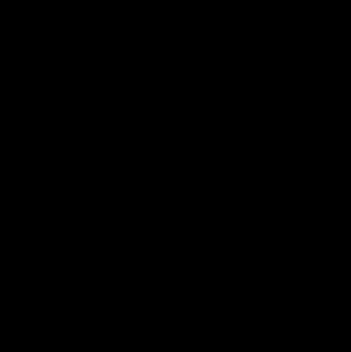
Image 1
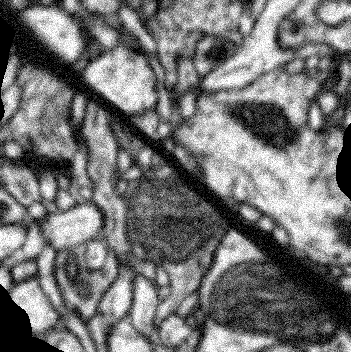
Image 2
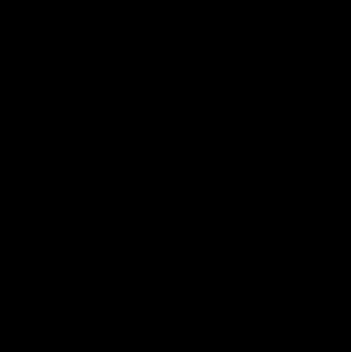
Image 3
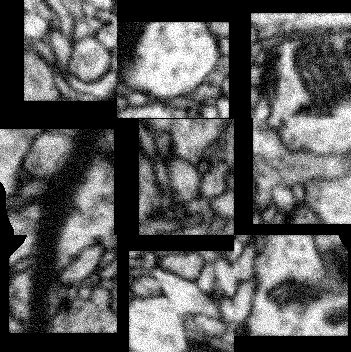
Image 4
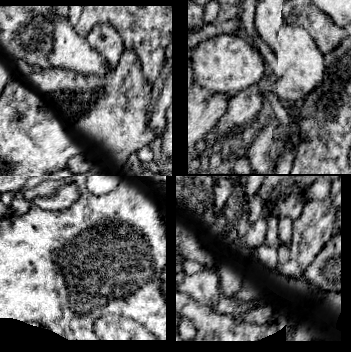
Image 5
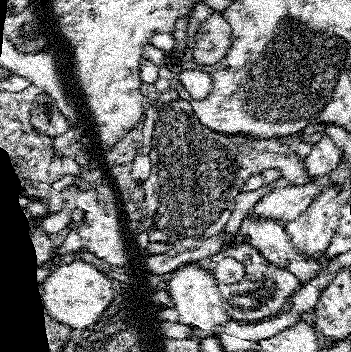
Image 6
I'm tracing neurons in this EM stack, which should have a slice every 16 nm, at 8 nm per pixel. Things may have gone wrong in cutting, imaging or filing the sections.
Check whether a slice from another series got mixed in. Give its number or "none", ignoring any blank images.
4

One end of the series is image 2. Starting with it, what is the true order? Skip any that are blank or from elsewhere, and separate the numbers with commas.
2, 6, 5

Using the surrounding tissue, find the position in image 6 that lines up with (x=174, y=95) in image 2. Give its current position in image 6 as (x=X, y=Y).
(x=84, y=163)

